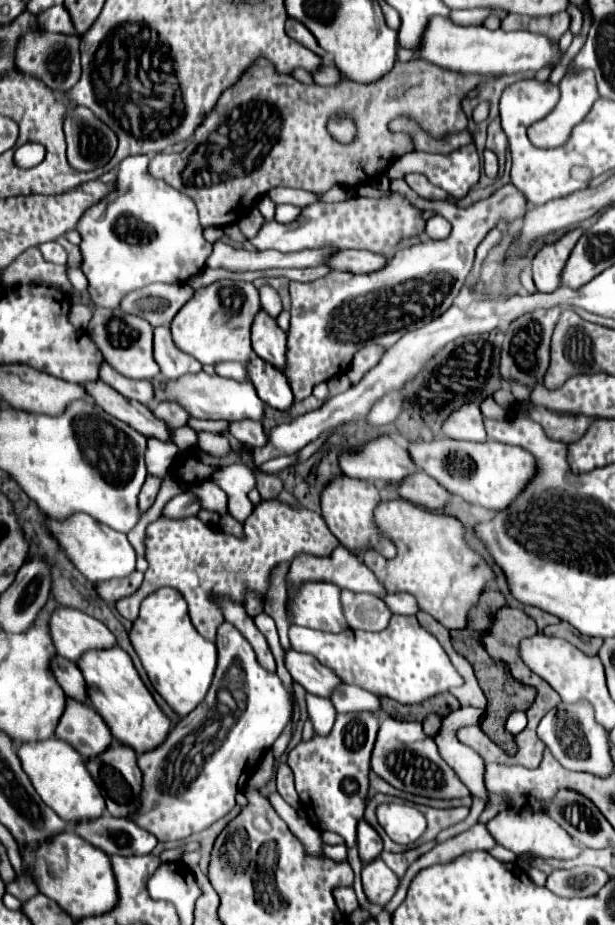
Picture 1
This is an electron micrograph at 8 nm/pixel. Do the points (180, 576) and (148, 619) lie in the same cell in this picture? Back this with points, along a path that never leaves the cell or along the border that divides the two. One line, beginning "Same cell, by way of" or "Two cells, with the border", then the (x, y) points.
Two cells, with the border (133, 622), (139, 617), (142, 601), (151, 592), (164, 587), (171, 587), (179, 591), (180, 595), (185, 599), (195, 630), (205, 640), (216, 643)

